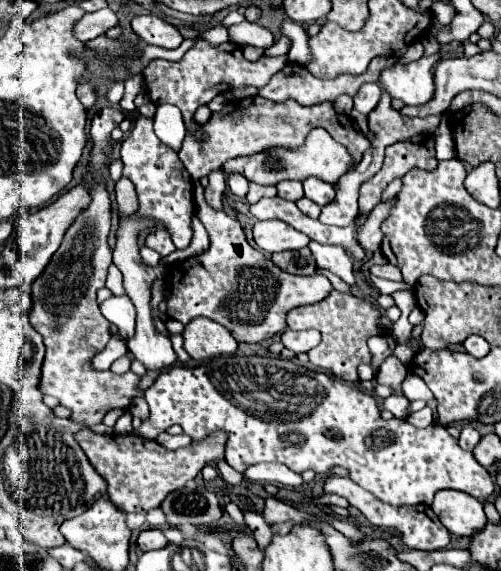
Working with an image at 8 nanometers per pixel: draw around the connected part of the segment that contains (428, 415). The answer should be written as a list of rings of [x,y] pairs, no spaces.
[[[426,406],[426,408],[418,410],[418,412],[412,412],[412,414],[406,418],[406,422],[410,422],[414,428],[426,428],[426,426],[430,426],[430,424],[434,422],[432,410]]]

